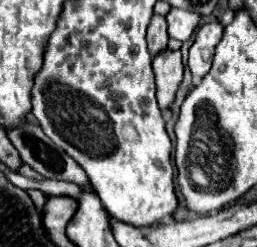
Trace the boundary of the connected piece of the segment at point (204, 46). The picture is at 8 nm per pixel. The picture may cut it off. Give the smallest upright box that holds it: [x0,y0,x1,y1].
[188,21,222,85]

